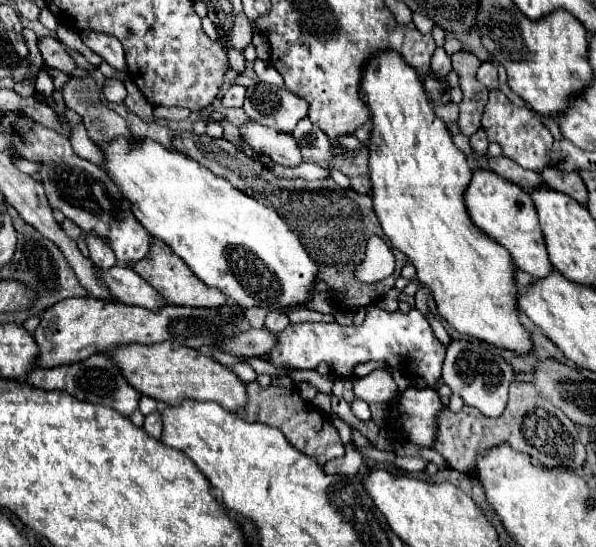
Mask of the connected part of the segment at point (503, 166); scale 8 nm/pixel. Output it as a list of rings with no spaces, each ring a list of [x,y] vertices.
[[[498,156],[498,158],[490,158],[488,160],[488,166],[492,172],[496,172],[498,176],[522,186],[522,188],[528,188],[528,192],[532,192],[534,188],[540,188],[544,186],[544,180],[542,180],[542,174],[540,172],[534,172],[534,170],[526,170],[514,162],[510,162],[506,156]]]

